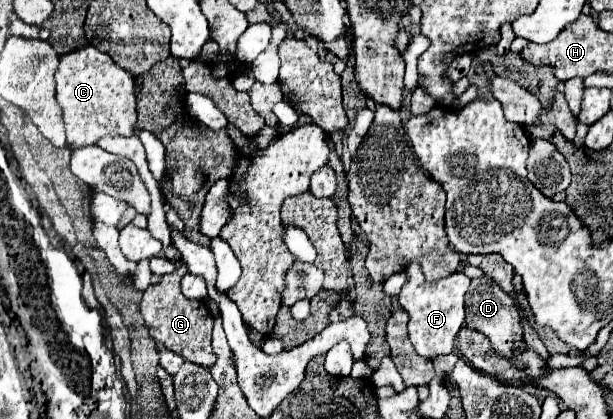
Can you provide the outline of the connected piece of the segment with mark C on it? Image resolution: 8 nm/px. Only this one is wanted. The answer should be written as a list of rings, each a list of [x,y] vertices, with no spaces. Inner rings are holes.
[[[92,44],[60,56],[60,66],[56,70],[56,100],[62,108],[66,146],[70,150],[92,146],[106,134],[132,136],[138,130],[136,78]]]

